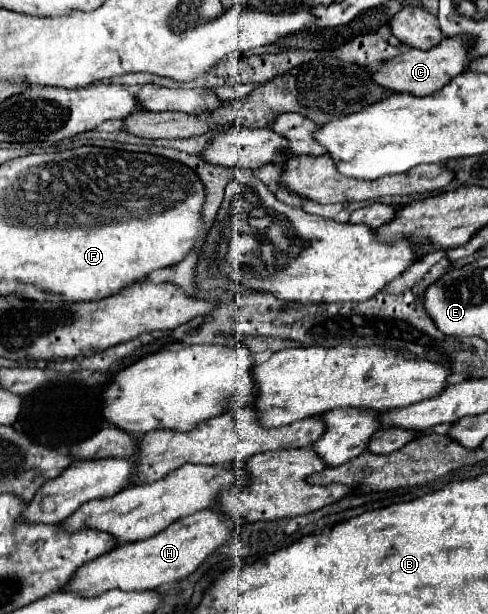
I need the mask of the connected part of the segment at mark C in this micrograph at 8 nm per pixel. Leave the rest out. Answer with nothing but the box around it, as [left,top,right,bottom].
[372,36,470,96]

